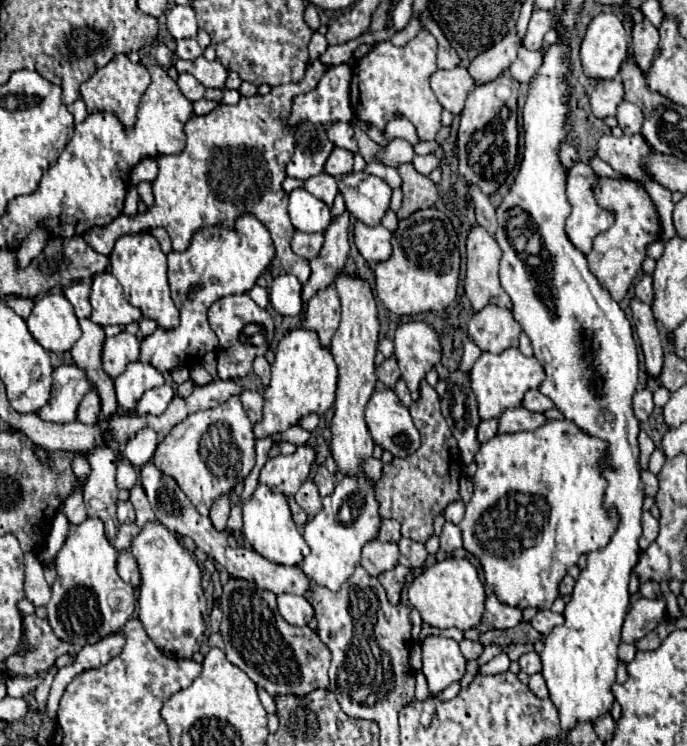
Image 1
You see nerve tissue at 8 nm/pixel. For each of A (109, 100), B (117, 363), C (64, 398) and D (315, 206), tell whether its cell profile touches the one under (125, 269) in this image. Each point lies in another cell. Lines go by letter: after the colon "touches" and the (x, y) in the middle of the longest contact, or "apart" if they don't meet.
A: apart
B: apart
C: apart
D: apart

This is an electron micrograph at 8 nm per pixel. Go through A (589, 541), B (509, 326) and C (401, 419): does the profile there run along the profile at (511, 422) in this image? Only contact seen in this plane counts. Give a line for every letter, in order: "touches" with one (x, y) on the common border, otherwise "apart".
A: touches (523, 430)
B: apart
C: apart

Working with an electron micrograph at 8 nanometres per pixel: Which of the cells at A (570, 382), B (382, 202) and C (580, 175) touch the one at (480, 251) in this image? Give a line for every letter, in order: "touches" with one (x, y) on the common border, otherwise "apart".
A: touches (499, 262)
B: apart
C: apart

